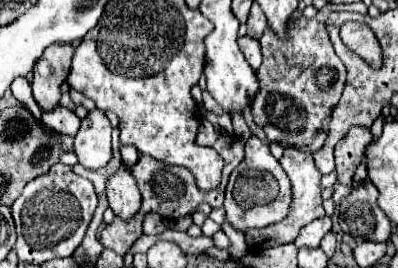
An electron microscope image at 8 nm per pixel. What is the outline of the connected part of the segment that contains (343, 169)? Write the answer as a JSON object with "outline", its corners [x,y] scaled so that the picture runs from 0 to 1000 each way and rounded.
{"outline":[[[882,481],[872,511],[862,511],[842,541],[842,646],[847,683],[837,713],[837,750],[857,750],[867,720],[877,720],[877,675],[887,668],[887,646],[897,616],[912,601],[912,571],[922,541],[932,534],[932,489],[927,481]]]}

